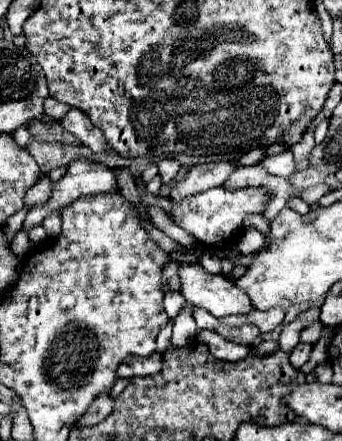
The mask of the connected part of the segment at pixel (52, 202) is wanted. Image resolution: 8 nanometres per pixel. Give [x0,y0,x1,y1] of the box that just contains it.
[22,160,118,232]

